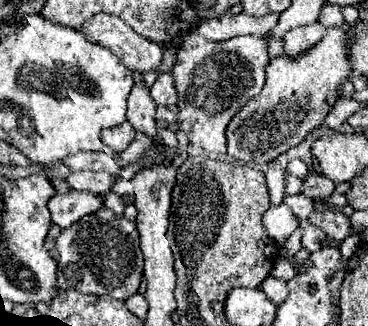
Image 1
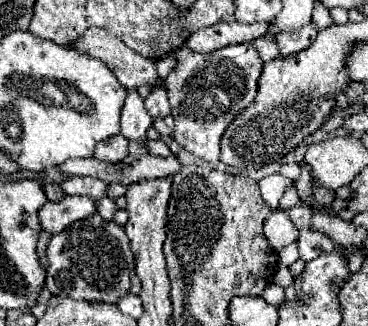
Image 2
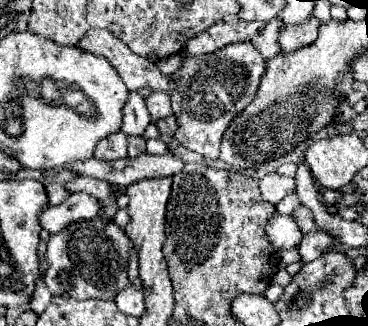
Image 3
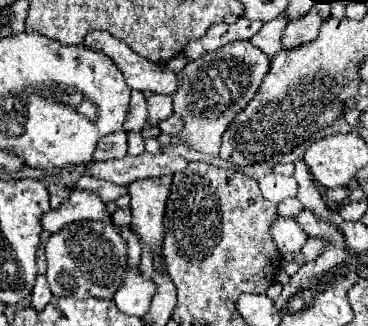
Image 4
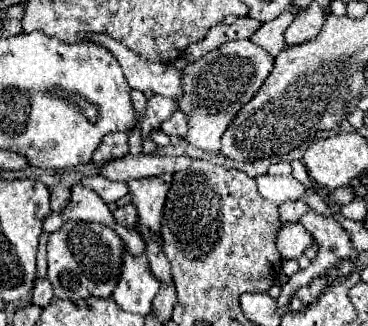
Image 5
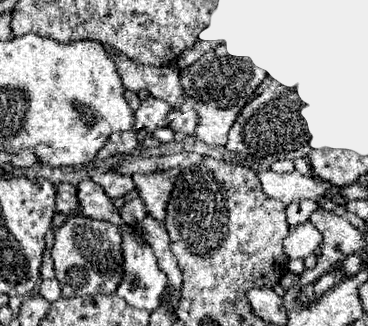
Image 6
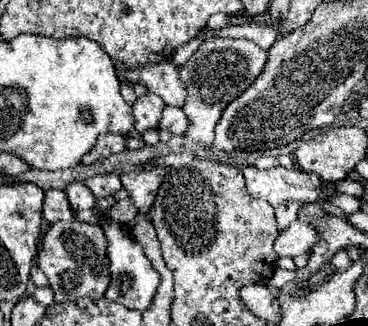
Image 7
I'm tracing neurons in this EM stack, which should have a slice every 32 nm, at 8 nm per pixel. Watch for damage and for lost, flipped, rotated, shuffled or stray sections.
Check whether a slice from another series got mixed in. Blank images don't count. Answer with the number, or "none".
none

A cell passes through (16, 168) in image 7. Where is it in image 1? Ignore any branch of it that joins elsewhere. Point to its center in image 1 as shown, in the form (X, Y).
(7, 155)

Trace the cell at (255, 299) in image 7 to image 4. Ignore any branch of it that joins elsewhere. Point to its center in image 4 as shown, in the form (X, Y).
(259, 311)

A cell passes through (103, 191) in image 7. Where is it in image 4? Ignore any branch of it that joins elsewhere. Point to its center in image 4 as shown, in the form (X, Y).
(108, 192)

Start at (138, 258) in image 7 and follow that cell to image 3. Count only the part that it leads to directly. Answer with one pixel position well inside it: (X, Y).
(132, 301)

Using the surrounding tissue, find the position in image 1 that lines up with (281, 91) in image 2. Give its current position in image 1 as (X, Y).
(289, 83)

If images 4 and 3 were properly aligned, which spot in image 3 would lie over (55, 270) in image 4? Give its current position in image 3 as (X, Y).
(55, 270)

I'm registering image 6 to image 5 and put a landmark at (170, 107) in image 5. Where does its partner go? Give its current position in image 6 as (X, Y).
(164, 110)

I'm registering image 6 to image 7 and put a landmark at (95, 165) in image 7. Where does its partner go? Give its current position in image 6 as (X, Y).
(108, 161)

